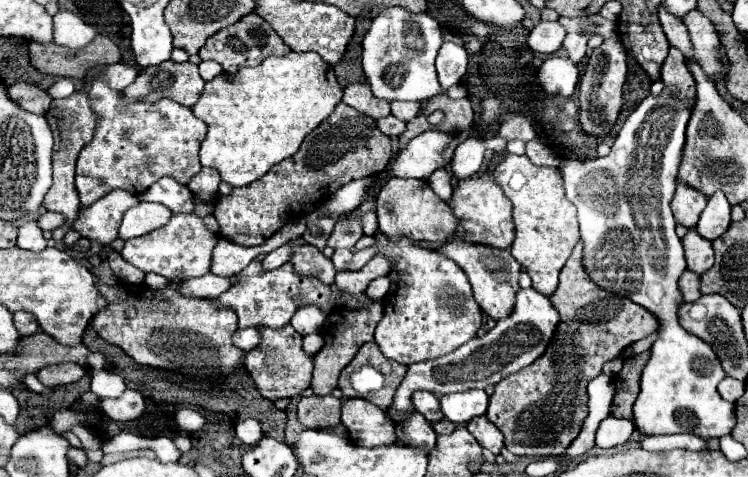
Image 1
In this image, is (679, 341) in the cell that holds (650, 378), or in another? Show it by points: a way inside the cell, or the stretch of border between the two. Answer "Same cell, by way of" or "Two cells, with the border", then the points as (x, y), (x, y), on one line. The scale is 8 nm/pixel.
Same cell, by way of (672, 361)

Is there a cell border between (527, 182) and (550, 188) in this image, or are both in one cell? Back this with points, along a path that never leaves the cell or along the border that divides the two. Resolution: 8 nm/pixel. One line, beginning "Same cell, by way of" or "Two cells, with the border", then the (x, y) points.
Same cell, by way of (538, 184)

